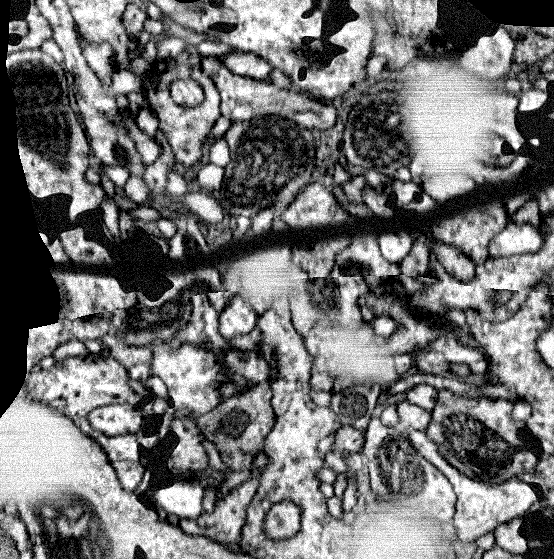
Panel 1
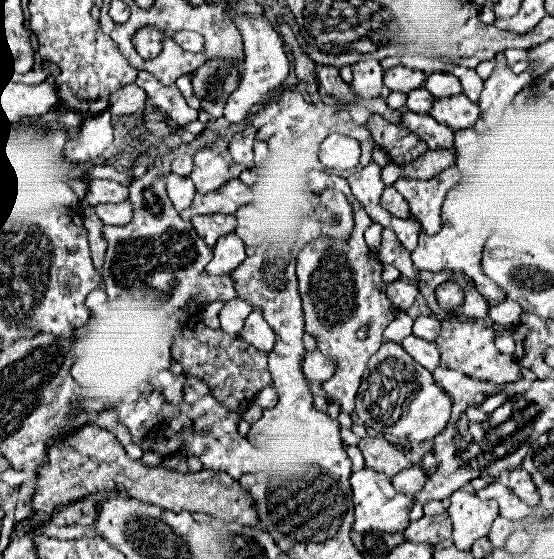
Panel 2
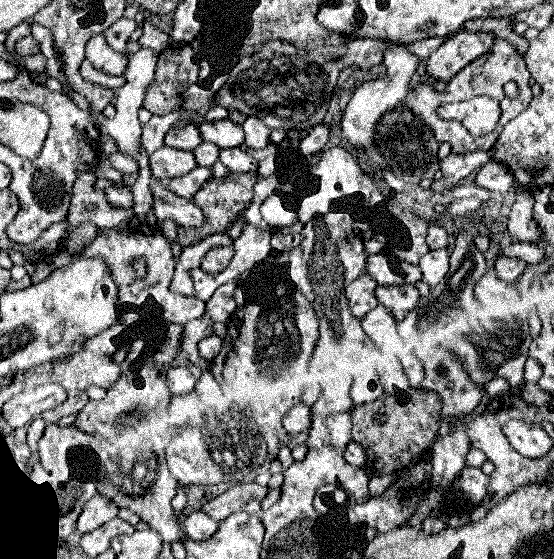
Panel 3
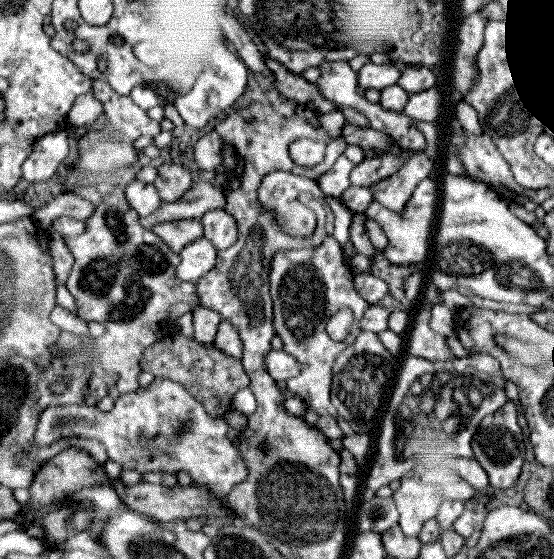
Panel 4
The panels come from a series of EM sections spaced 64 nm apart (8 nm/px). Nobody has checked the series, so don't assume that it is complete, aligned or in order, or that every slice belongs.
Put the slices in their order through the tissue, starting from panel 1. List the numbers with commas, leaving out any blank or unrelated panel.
1, 3, 2, 4

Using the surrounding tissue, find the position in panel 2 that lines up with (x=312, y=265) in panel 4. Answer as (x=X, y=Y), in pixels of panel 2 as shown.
(x=345, y=267)

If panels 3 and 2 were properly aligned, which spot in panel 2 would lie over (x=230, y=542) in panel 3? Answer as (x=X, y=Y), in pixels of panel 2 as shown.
(x=382, y=496)

